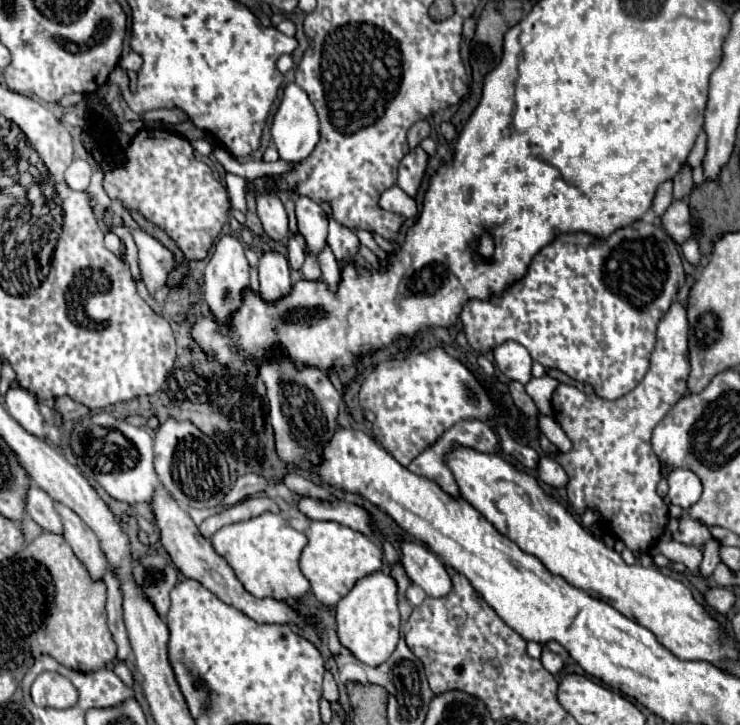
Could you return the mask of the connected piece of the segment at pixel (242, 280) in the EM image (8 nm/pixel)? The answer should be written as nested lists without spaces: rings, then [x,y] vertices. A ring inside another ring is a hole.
[[[221,235],[213,245],[205,267],[205,303],[221,325],[225,325],[227,317],[241,305],[241,293],[247,285],[249,285],[249,263],[245,259],[245,249],[241,241],[233,235]]]

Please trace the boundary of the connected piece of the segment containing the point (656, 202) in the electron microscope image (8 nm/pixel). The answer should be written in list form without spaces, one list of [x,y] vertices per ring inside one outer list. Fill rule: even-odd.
[[[665,181],[657,187],[657,193],[655,193],[655,199],[653,199],[653,211],[657,217],[661,217],[665,213],[665,209],[671,205],[673,201],[673,183],[671,181]]]

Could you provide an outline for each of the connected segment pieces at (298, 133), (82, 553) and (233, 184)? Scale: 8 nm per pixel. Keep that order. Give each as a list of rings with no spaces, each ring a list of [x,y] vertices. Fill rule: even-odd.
[[[287,83],[283,89],[281,105],[273,115],[271,137],[277,145],[279,157],[285,161],[295,161],[295,163],[307,159],[313,153],[315,145],[319,143],[319,117],[315,113],[315,107],[311,105],[307,93],[297,83]]]
[[[55,501],[55,509],[63,521],[63,537],[75,551],[75,555],[81,559],[81,563],[87,567],[93,579],[101,579],[107,571],[107,559],[99,549],[99,541],[95,533],[87,527],[87,523],[77,517],[75,511],[67,509],[65,505],[59,505]]]
[[[227,173],[225,175],[225,185],[227,185],[229,197],[231,197],[231,207],[241,209],[245,213],[247,211],[247,203],[245,203],[245,185],[247,185],[247,181],[239,175]]]

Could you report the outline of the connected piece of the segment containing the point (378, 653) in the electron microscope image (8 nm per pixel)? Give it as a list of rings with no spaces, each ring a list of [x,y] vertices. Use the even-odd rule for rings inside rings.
[[[375,571],[361,577],[353,589],[335,607],[339,641],[365,665],[377,667],[389,659],[399,641],[397,583],[387,571]]]

